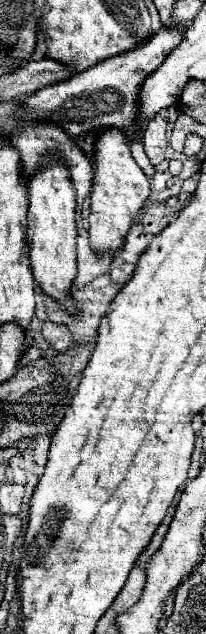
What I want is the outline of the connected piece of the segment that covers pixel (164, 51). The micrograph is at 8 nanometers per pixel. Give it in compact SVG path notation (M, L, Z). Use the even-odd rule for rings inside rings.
M162 26L160 32L156 32L150 40L144 44L138 44L132 48L132 52L124 52L120 56L112 56L108 60L102 60L90 68L86 68L80 74L74 74L72 78L64 80L64 84L46 86L32 96L26 98L26 106L22 112L18 112L18 118L26 120L50 120L60 122L64 130L72 136L84 136L100 128L116 126L124 130L130 138L130 150L138 166L146 172L148 178L154 174L154 166L150 164L144 144L142 144L142 130L140 126L140 88L144 80L160 68L160 64L166 60L168 52L176 48L176 44L184 38L184 28L176 26Z

